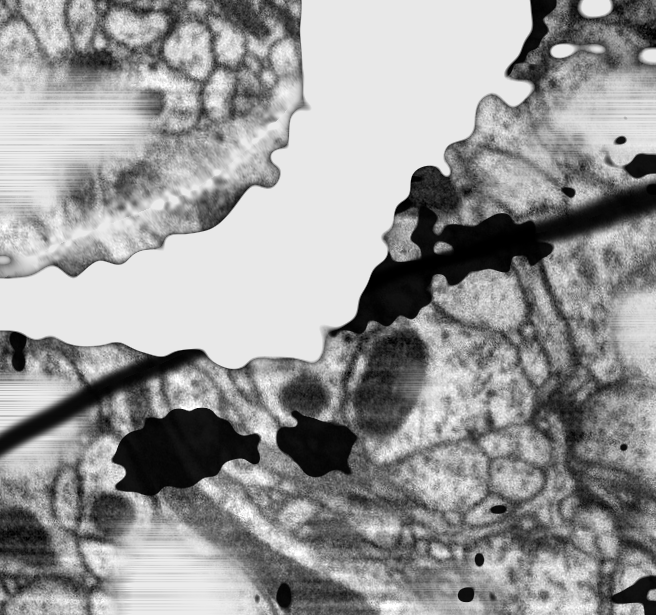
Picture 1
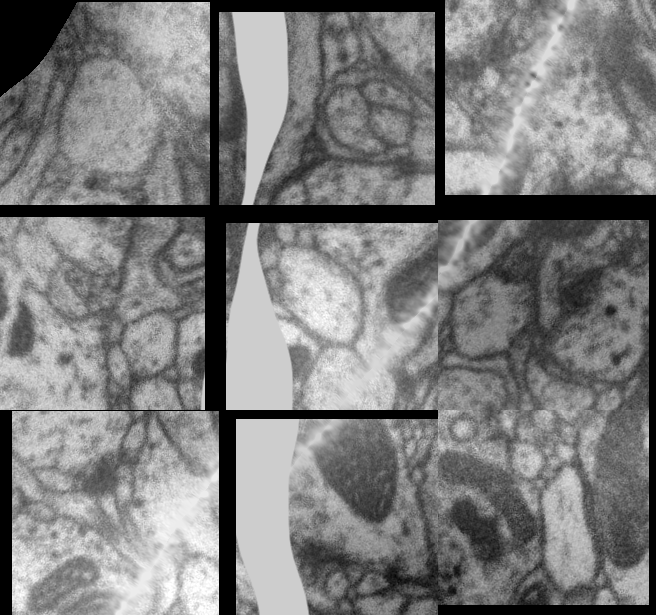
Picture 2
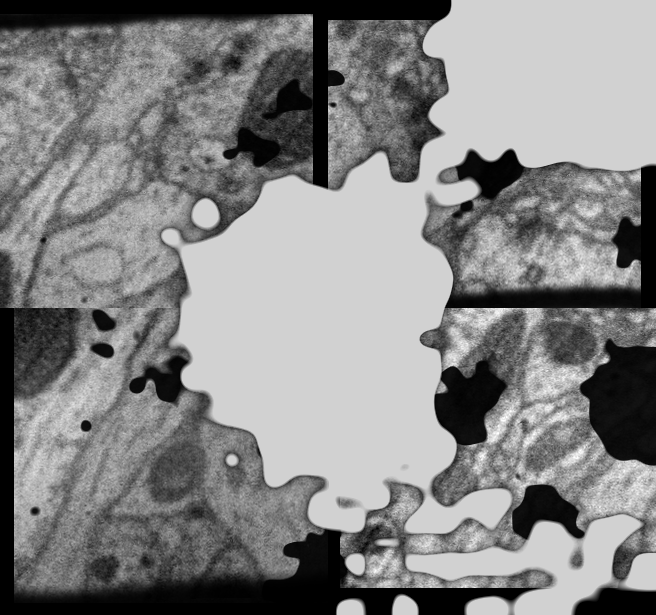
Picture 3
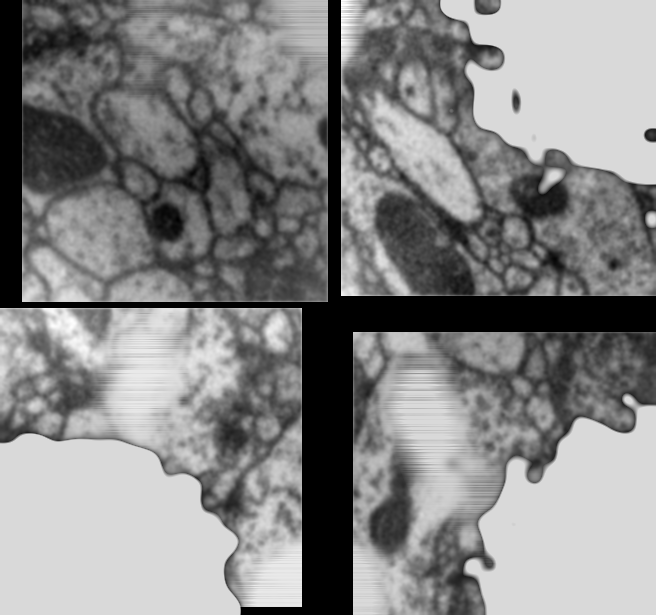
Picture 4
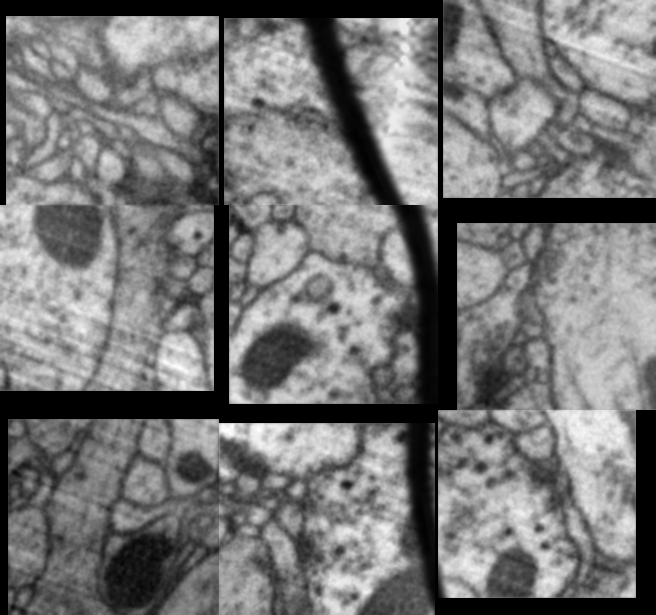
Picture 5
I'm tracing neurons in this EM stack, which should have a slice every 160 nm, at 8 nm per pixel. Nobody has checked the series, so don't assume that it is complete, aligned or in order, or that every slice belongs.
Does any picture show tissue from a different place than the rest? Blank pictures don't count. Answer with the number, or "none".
3

